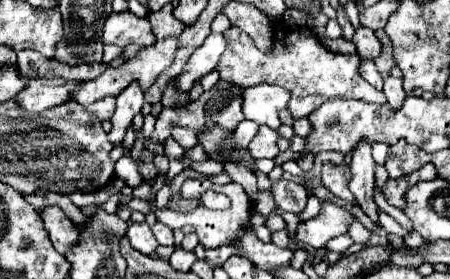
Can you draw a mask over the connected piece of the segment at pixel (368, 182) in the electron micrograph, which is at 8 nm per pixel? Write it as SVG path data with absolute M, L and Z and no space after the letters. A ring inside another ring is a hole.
M361 144L357 152L353 152L351 160L353 180L349 182L349 190L353 192L359 208L379 226L379 208L373 200L373 186L375 186L375 160L371 156L371 144Z

